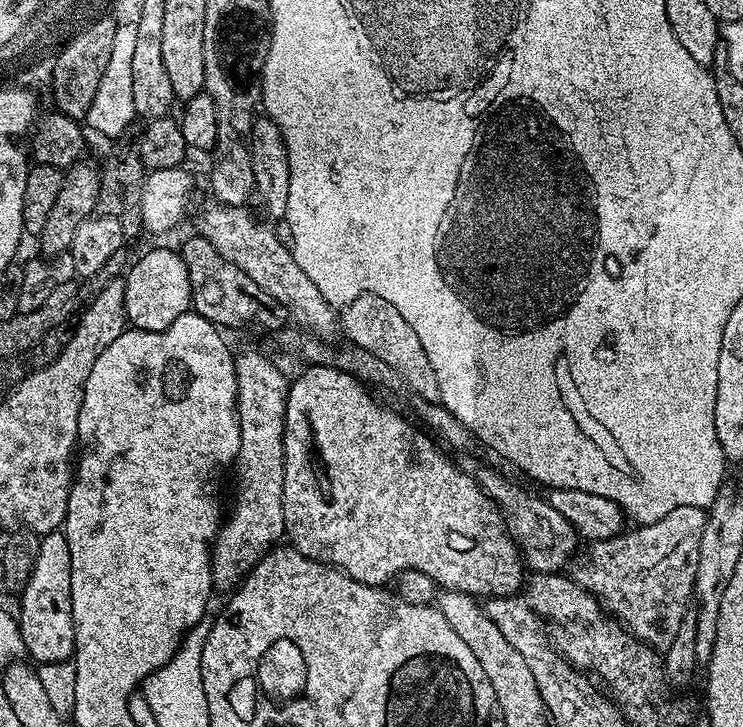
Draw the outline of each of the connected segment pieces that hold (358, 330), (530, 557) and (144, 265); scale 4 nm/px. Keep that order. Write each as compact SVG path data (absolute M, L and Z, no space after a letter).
M369 292L354 298L354 302L343 305L338 316L338 328L352 339L349 341L355 347L370 350L376 358L382 358L382 362L393 368L403 383L405 380L409 388L421 396L421 401L439 401L438 378L434 378L434 369L430 367L430 358L426 358L426 350L422 350L422 342L418 342L418 334L414 334L410 322L406 322L406 318L402 318L386 298L378 298L378 294Z
M480 468L474 472L474 477L480 488L500 510L500 516L504 519L504 527L512 535L519 549L521 557L529 569L536 574L556 574L561 571L564 563L569 563L568 556L575 557L578 537L574 526L550 506L543 495L535 496L527 492L520 484L507 480L500 472L492 468Z
M152 248L140 261L133 263L123 277L126 298L124 314L127 323L142 330L166 330L183 312L192 308L192 283L186 262L172 248Z

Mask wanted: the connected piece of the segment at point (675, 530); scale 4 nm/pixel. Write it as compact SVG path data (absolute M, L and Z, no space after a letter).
M678 506L658 522L637 527L637 532L625 530L609 540L597 540L589 547L592 549L589 550L588 556L581 555L575 561L577 564L571 565L571 579L601 601L603 607L636 639L651 648L666 649L670 642L674 642L674 634L678 634L678 626L682 626L682 618L690 611L690 605L694 600L693 588L698 571L699 547L707 518L707 511L703 508Z

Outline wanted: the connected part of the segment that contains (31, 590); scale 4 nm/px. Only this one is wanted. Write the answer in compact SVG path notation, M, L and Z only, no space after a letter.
M63 531L47 533L41 539L34 570L18 600L18 640L23 651L25 648L37 665L71 661L76 651L76 635L70 594L70 546Z

